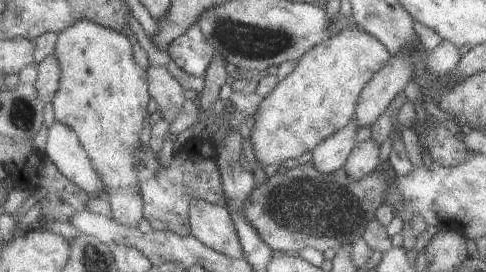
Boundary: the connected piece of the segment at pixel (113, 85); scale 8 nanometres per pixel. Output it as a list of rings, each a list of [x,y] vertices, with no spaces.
[[[85,19],[58,32],[53,54],[61,69],[59,88],[51,102],[54,120],[76,132],[81,146],[106,188],[114,220],[126,227],[137,227],[144,217],[144,202],[140,195],[134,153],[140,148],[141,128],[148,113],[147,104],[151,102],[147,71],[133,60],[133,46],[127,35]]]

